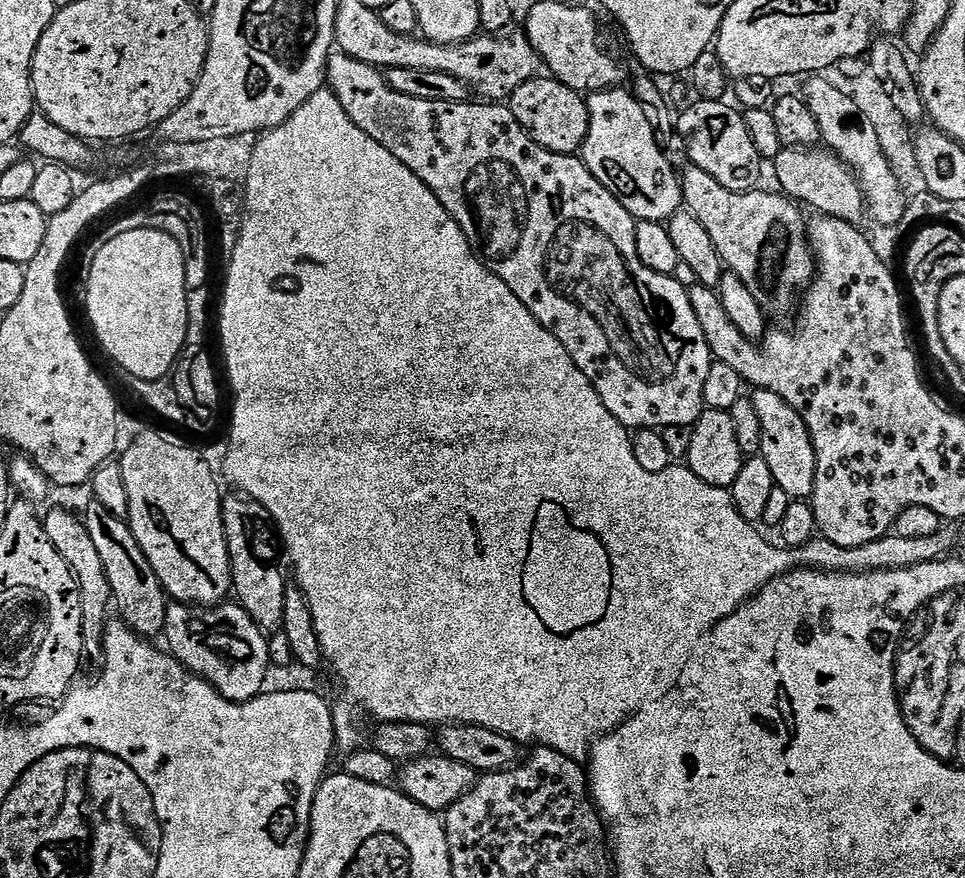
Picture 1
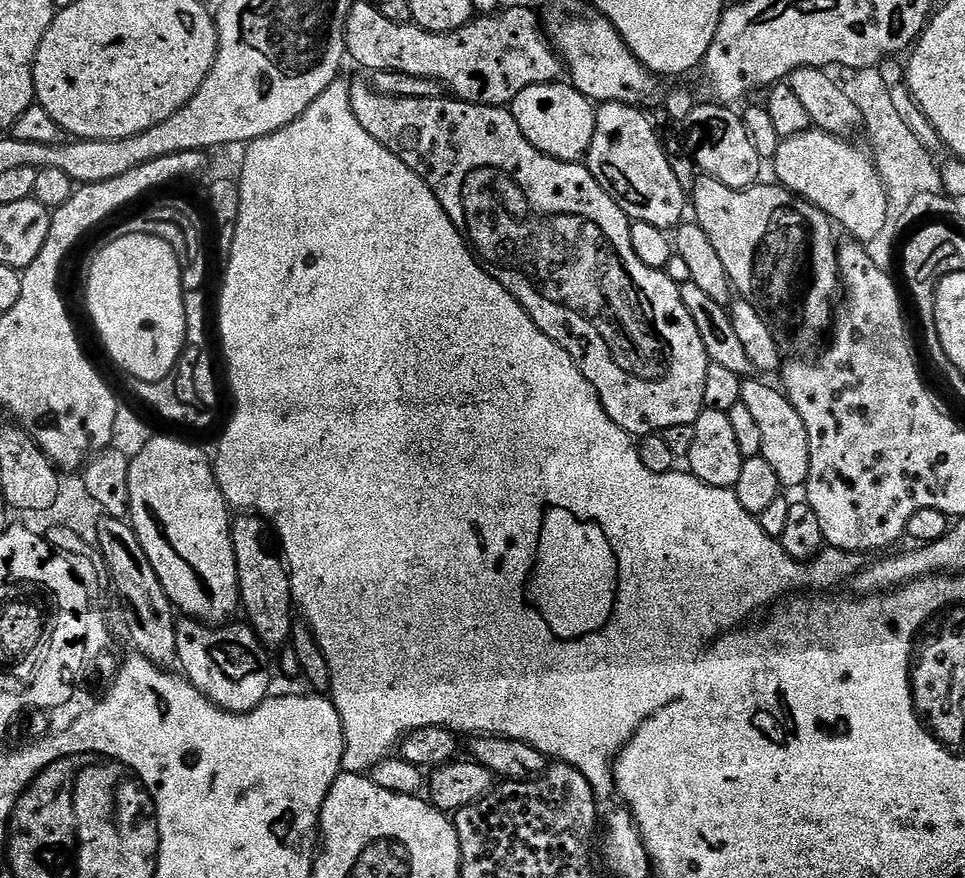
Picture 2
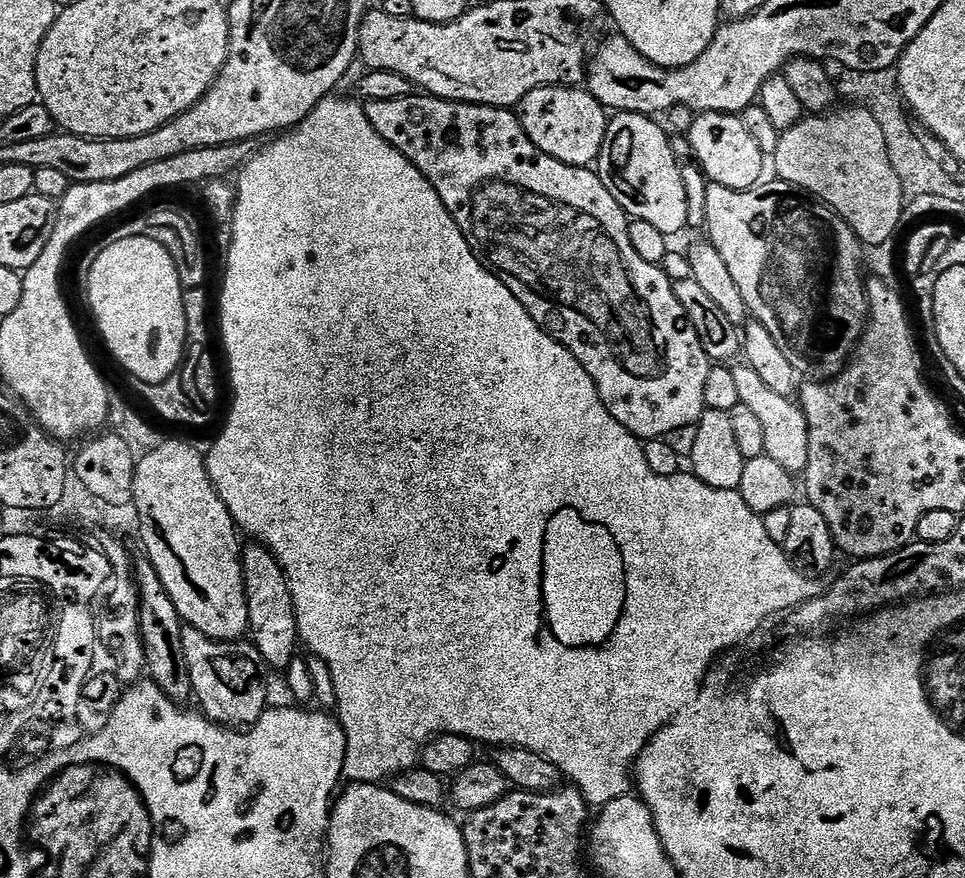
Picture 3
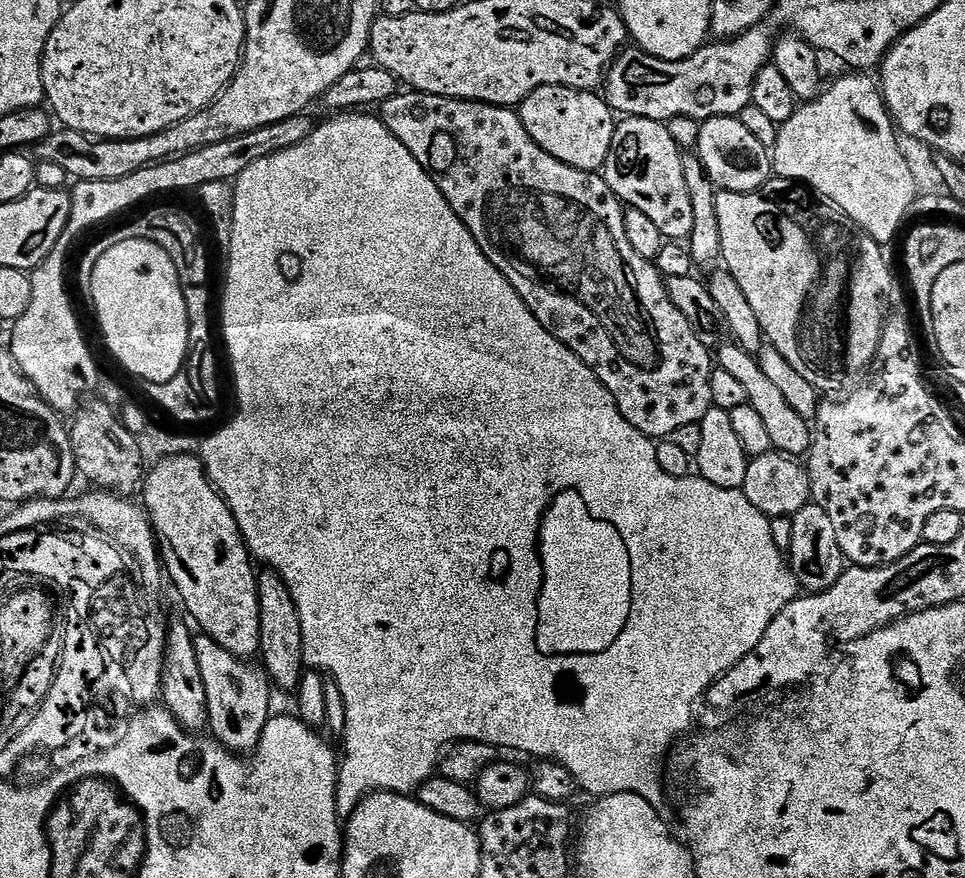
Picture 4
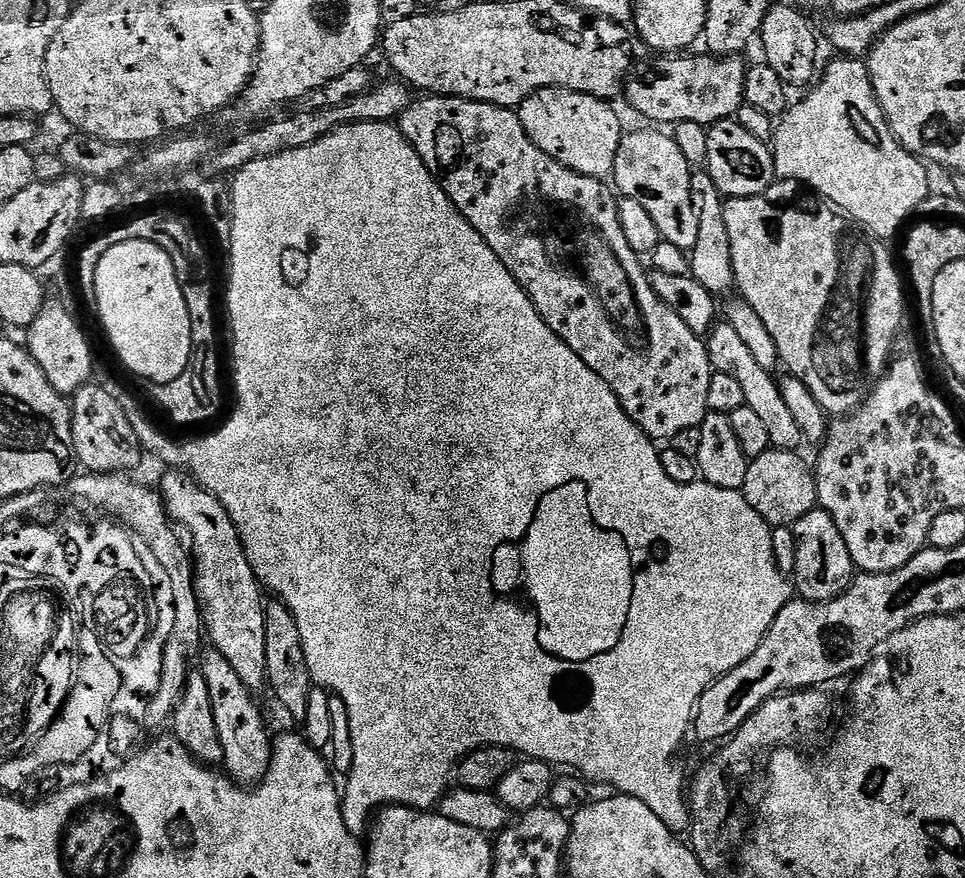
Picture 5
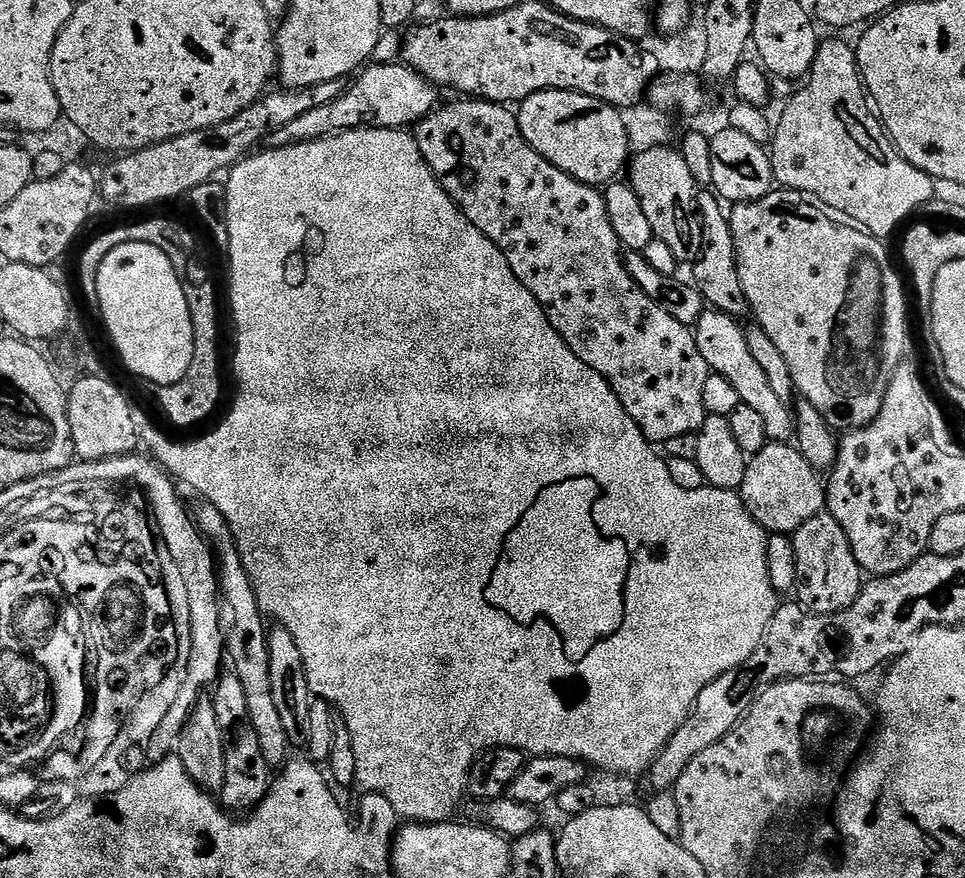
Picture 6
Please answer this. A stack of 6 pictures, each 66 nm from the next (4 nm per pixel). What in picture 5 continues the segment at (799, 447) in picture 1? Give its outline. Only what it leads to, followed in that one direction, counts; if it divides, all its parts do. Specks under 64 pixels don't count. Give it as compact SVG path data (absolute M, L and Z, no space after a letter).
M726 322L717 323L706 337L706 347L713 369L722 374L730 374L742 385L742 390L746 393L746 407L761 416L767 432L770 433L772 447L785 450L799 449L799 444L803 445L805 438L802 430L794 422L789 407L783 401L777 377L771 372L762 370L762 366L758 366L758 361L750 355L750 349L740 340L734 326Z

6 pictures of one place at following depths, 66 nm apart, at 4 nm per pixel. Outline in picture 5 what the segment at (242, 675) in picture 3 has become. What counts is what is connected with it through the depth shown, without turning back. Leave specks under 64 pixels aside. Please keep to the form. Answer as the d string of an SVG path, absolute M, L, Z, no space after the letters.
M208 650L204 656L204 668L202 675L206 678L206 686L210 686L210 706L214 706L214 726L218 726L218 742L222 742L222 754L224 762L223 771L229 780L237 786L252 786L264 779L265 771L270 759L270 736L268 740L268 728L264 725L264 716L256 705L257 697L238 678L238 670L226 662L226 658L215 650Z

